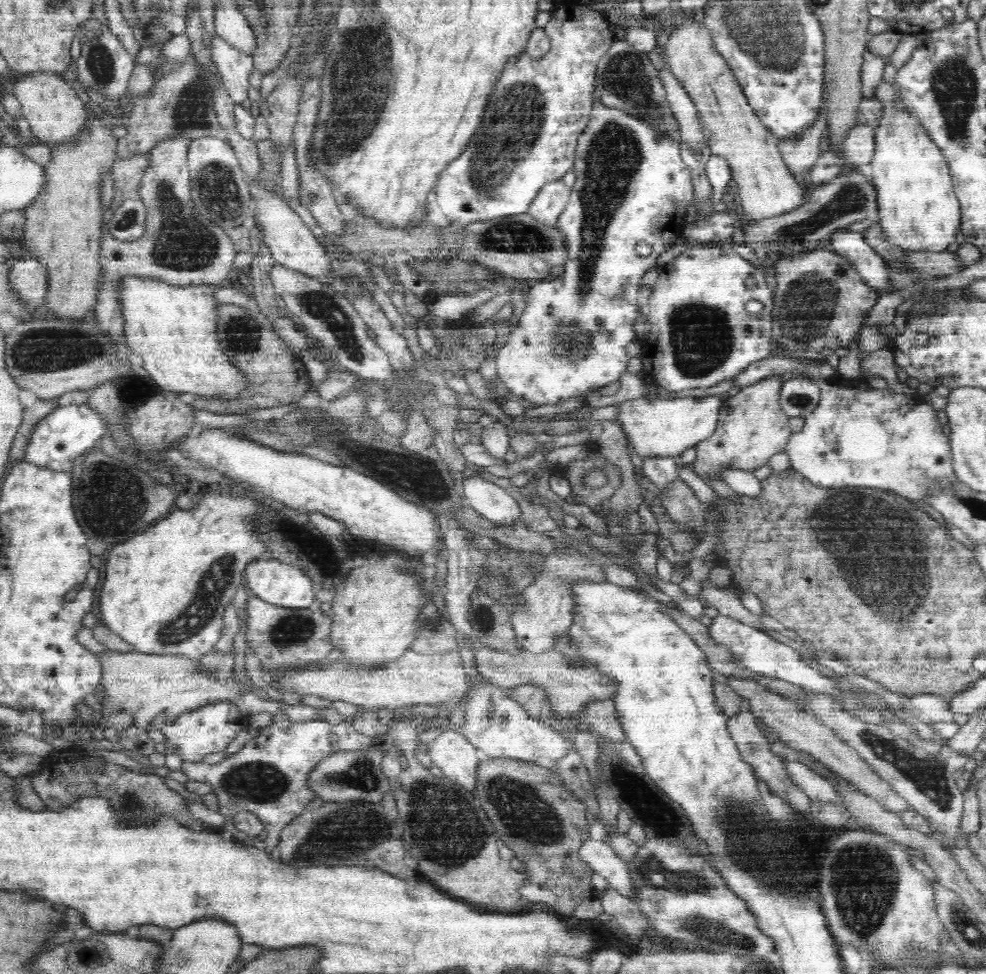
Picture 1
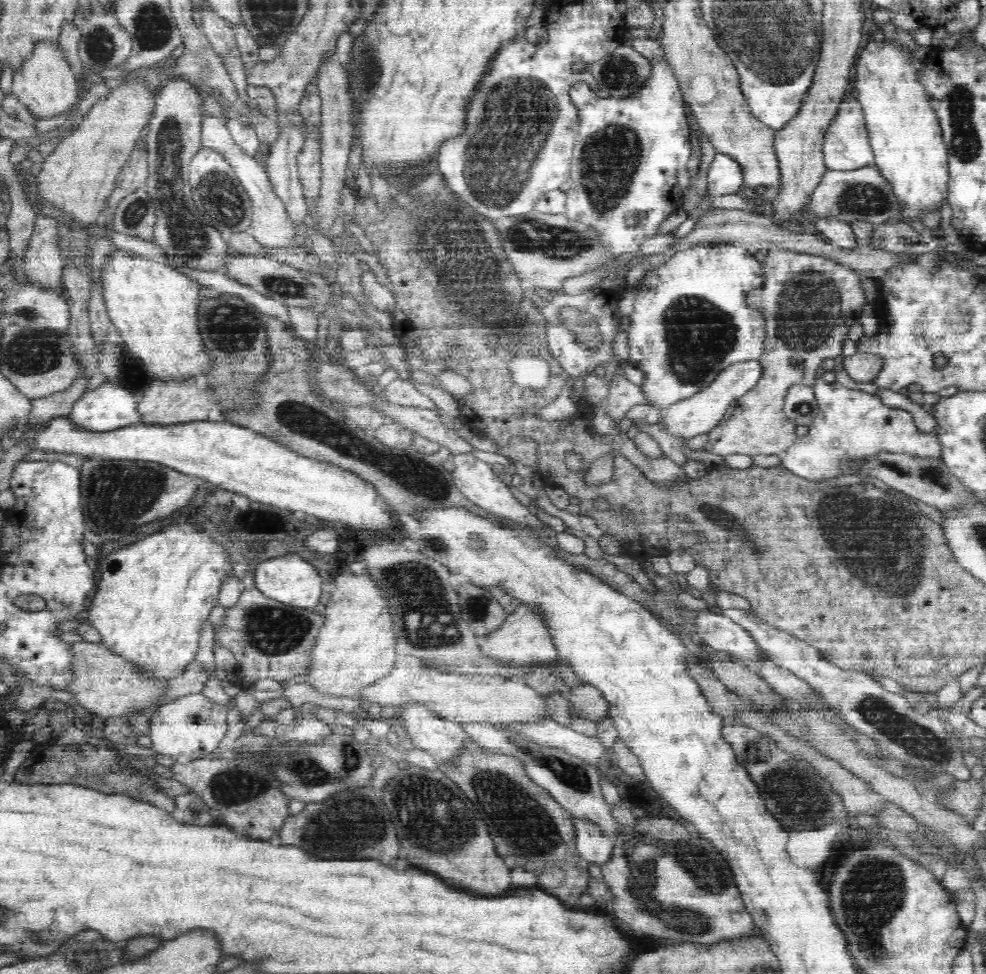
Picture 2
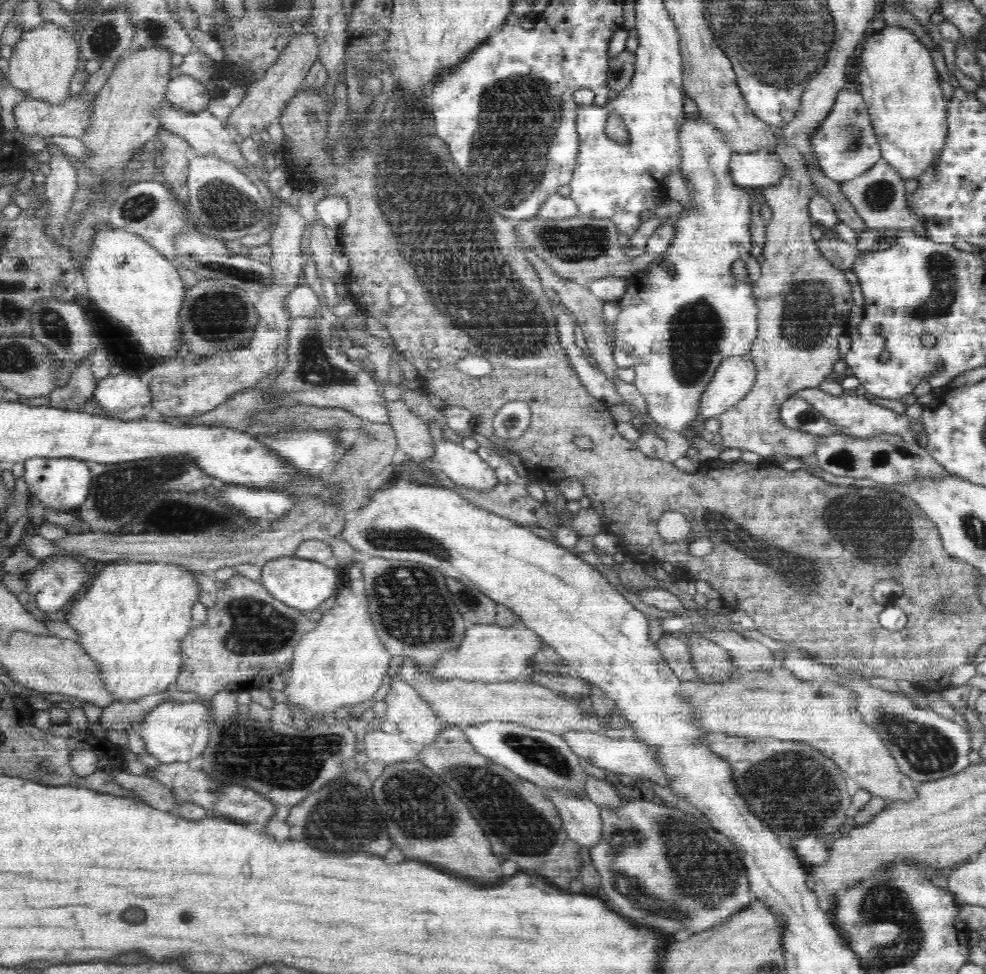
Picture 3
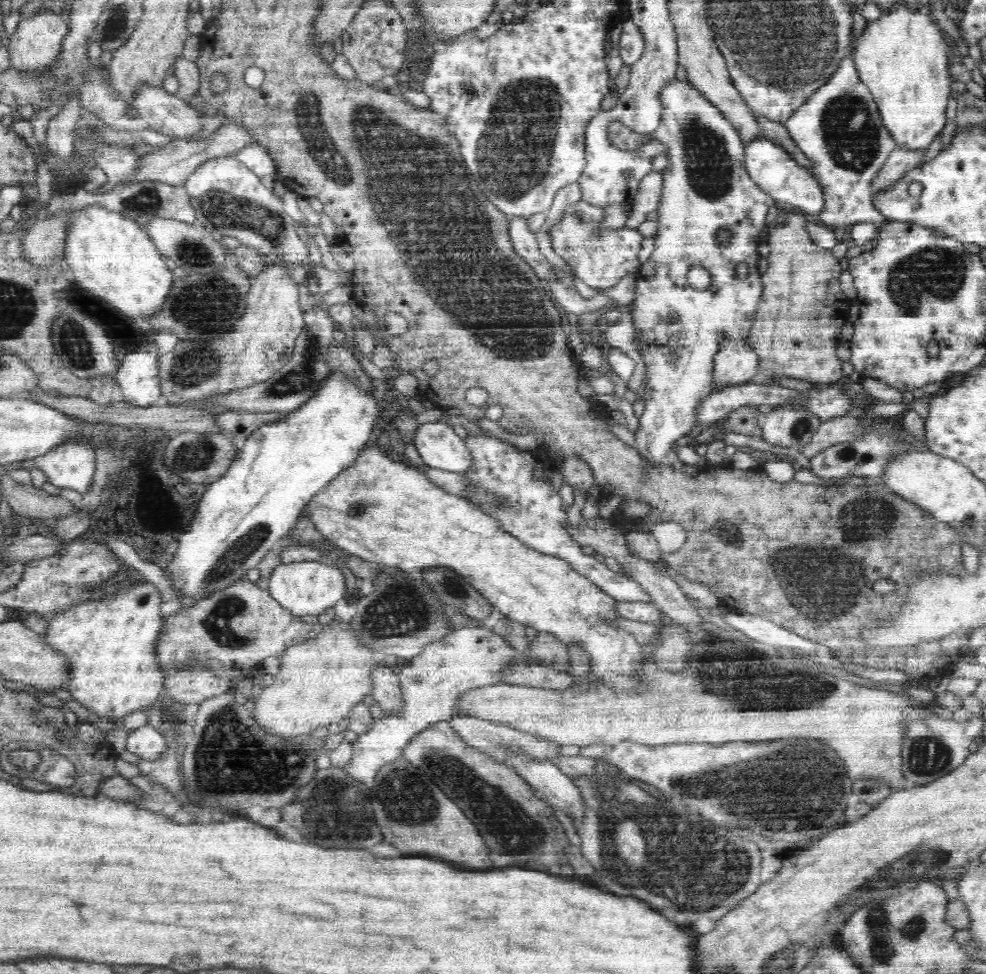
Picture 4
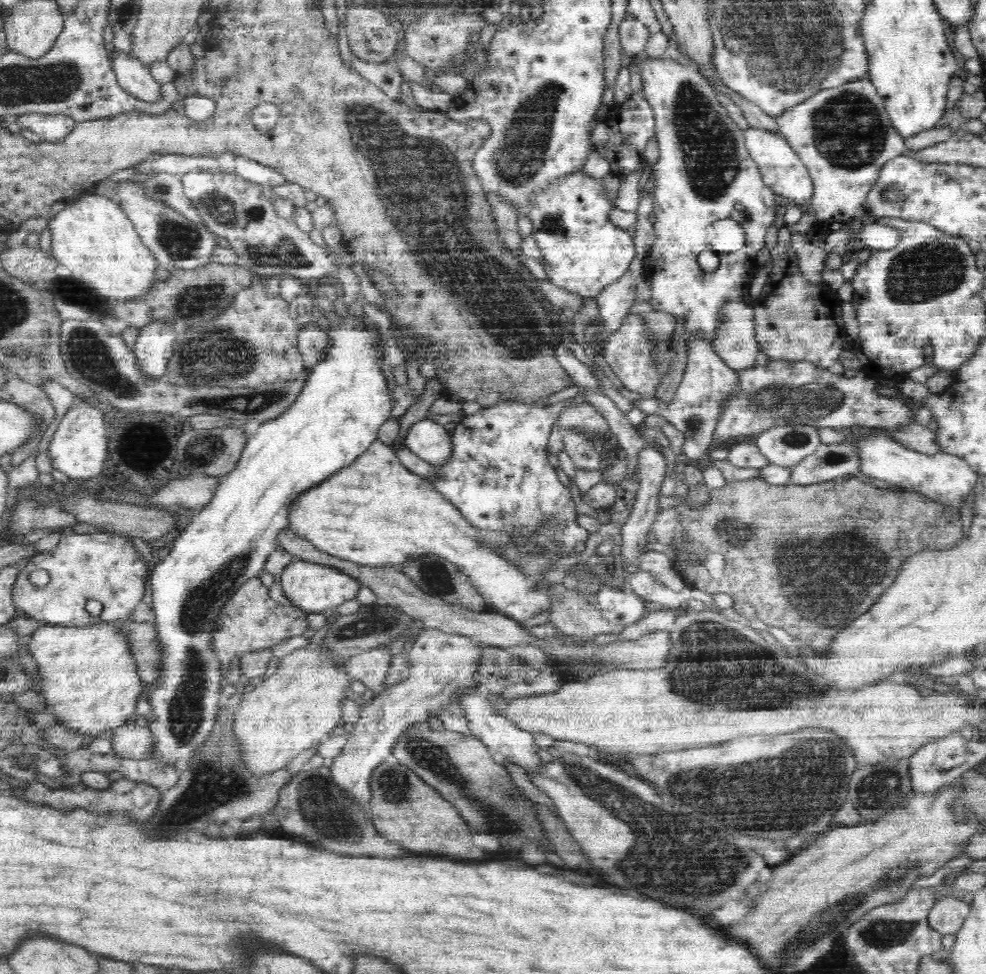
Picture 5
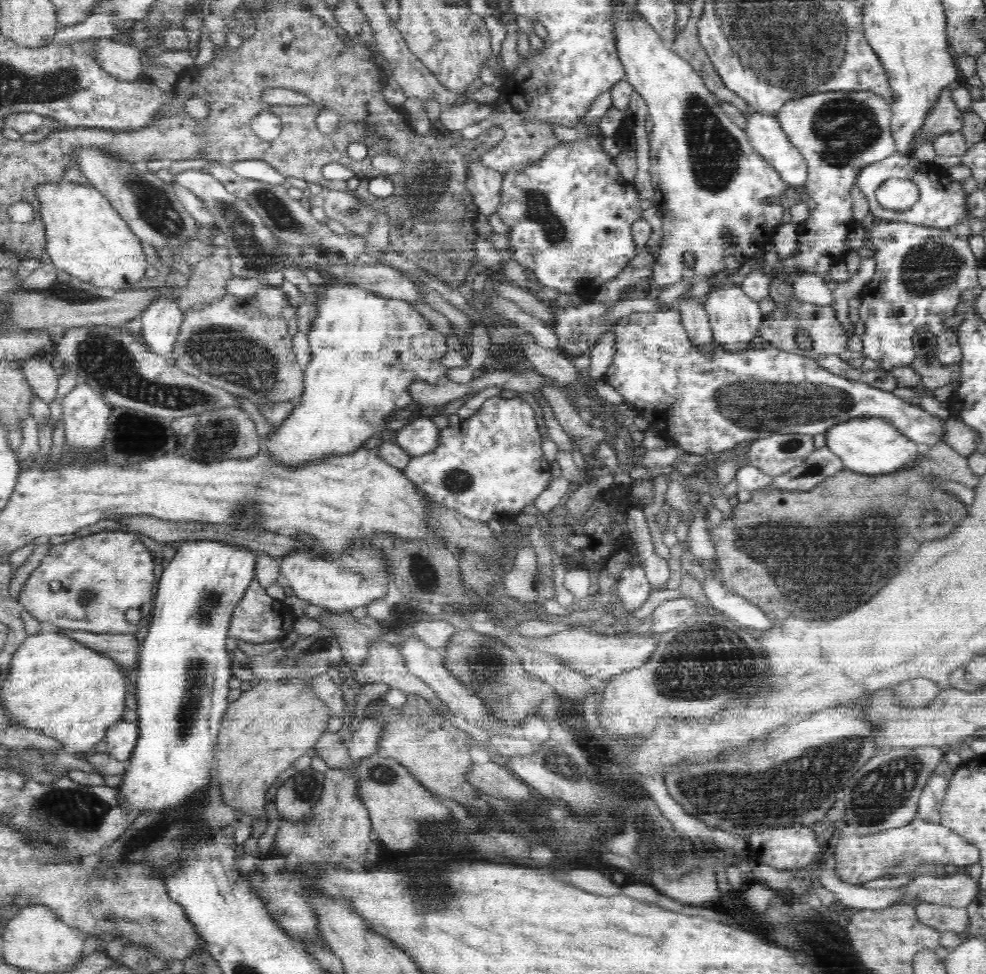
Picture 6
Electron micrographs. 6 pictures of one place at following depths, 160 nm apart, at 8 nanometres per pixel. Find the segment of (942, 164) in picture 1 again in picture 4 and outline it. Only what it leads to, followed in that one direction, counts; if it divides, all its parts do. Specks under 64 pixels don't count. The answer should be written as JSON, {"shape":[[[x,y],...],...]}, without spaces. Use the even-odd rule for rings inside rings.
{"shape":[[[902,1],[893,5],[890,12],[882,11],[879,18],[867,22],[856,40],[853,61],[860,80],[870,89],[878,105],[884,127],[894,137],[895,146],[926,149],[946,124],[946,104],[951,91],[948,74],[949,67],[952,67],[948,66],[950,43],[940,25],[924,8],[915,12]]]}

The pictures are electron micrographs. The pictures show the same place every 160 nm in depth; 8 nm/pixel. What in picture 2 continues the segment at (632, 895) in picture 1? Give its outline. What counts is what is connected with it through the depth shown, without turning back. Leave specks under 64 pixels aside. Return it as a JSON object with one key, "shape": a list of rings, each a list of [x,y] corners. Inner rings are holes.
{"shape":[[[576,820],[576,846],[578,856],[589,864],[597,864],[601,868],[613,857],[614,843],[604,837],[588,821]]]}

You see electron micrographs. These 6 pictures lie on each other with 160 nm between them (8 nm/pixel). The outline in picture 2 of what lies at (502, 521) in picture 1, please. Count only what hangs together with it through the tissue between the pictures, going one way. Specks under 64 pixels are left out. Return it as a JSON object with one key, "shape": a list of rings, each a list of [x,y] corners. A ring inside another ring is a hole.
{"shape":[[[450,455],[449,467],[453,473],[455,485],[474,505],[500,518],[508,518],[520,524],[536,524],[536,519],[534,519],[534,515],[530,515],[528,507],[514,498],[503,479],[497,476],[490,464],[481,461],[474,455]]]}

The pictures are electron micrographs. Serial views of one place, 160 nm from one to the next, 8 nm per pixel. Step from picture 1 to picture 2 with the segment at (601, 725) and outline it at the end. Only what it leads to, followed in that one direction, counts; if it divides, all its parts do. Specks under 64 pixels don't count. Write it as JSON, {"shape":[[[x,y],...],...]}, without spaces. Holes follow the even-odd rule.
{"shape":[[[582,686],[582,688],[578,688],[578,692],[574,690],[571,695],[570,693],[565,695],[577,717],[590,720],[596,724],[604,722],[607,718],[610,719],[610,704],[602,692],[594,686]]]}

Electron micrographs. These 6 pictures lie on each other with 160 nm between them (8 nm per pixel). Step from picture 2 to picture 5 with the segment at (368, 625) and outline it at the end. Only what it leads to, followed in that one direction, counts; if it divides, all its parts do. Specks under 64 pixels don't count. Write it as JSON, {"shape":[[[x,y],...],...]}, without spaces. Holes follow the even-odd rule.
{"shape":[[[309,646],[293,650],[288,656],[279,660],[275,674],[264,679],[260,684],[253,683],[250,689],[242,692],[239,706],[234,710],[234,731],[237,732],[237,742],[241,743],[246,760],[246,768],[254,770],[254,774],[270,774],[274,770],[284,769],[303,751],[319,744],[332,735],[337,726],[342,723],[342,700],[344,688],[350,684],[350,677],[332,664],[332,656],[322,656],[319,649]]]}

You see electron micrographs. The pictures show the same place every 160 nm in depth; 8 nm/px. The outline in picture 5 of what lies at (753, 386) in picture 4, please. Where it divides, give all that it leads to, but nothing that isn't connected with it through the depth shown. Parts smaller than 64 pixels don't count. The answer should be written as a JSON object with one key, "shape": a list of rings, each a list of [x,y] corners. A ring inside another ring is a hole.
{"shape":[[[695,340],[690,342],[688,363],[681,383],[671,402],[663,404],[656,398],[633,400],[631,403],[646,415],[657,414],[664,416],[674,428],[684,434],[683,454],[690,459],[699,459],[702,454],[709,453],[715,446],[713,432],[716,428],[721,410],[733,390],[737,387],[738,375],[715,353],[712,342]]]}

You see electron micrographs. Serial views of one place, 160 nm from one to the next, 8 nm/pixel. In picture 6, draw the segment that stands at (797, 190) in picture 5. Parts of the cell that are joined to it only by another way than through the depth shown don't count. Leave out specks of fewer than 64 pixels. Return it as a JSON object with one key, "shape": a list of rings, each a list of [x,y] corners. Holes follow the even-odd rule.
{"shape":[[[751,112],[745,128],[754,150],[760,153],[776,171],[782,181],[801,190],[807,179],[807,164],[800,151],[788,140],[778,119],[770,114]]]}

